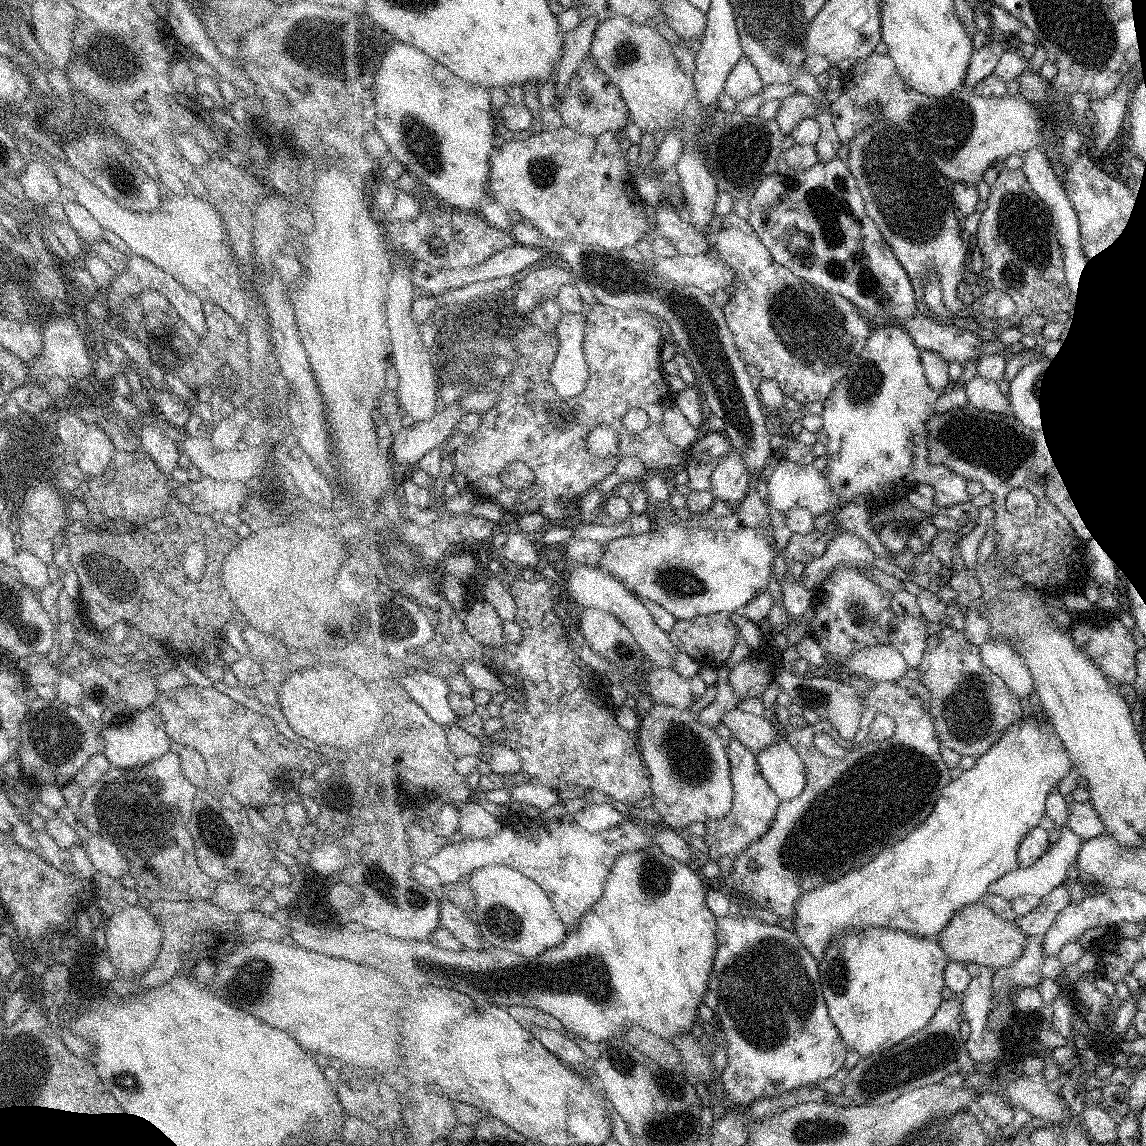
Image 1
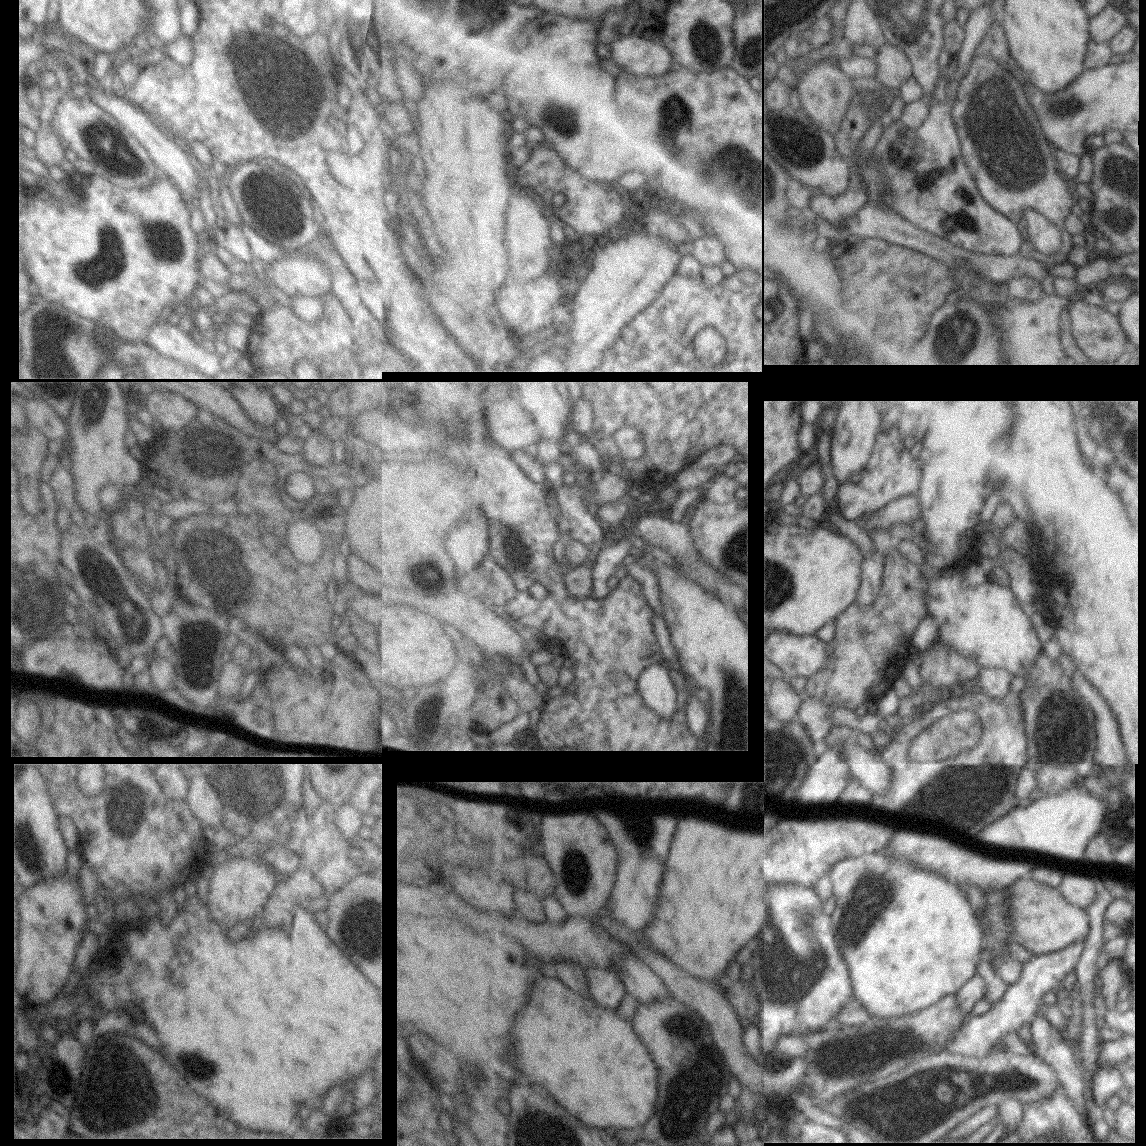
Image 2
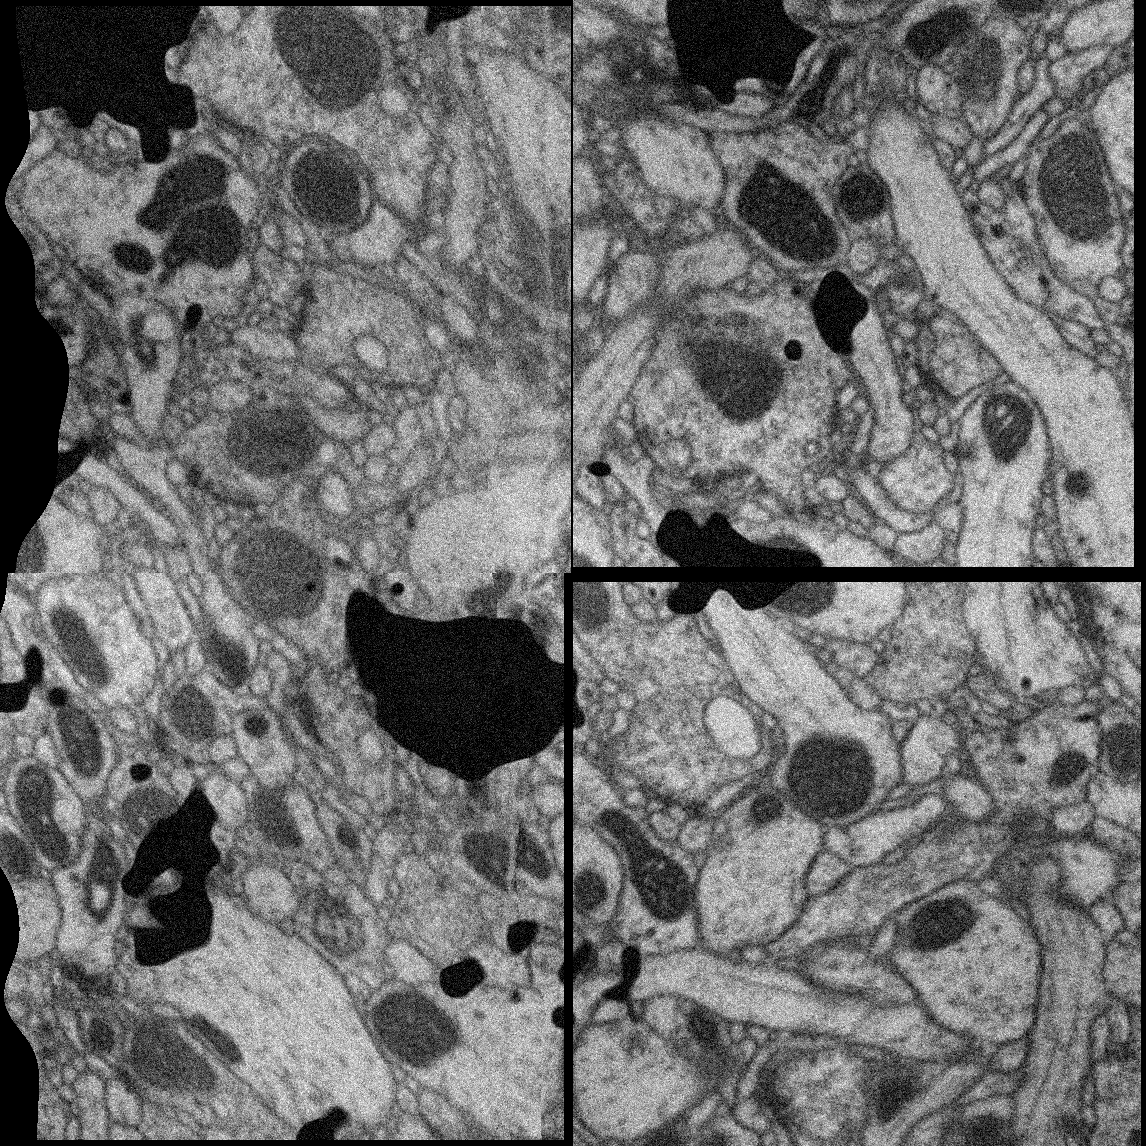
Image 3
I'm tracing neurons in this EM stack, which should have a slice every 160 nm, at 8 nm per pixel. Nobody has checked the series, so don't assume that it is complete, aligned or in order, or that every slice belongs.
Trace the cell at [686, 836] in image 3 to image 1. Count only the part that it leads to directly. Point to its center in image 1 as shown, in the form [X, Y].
[599, 817]

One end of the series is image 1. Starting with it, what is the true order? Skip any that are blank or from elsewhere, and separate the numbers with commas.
1, 2, 3

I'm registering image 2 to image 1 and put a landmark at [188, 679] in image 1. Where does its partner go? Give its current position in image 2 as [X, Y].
[295, 660]

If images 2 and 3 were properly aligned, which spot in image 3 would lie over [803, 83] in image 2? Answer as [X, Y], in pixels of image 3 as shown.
[871, 150]

